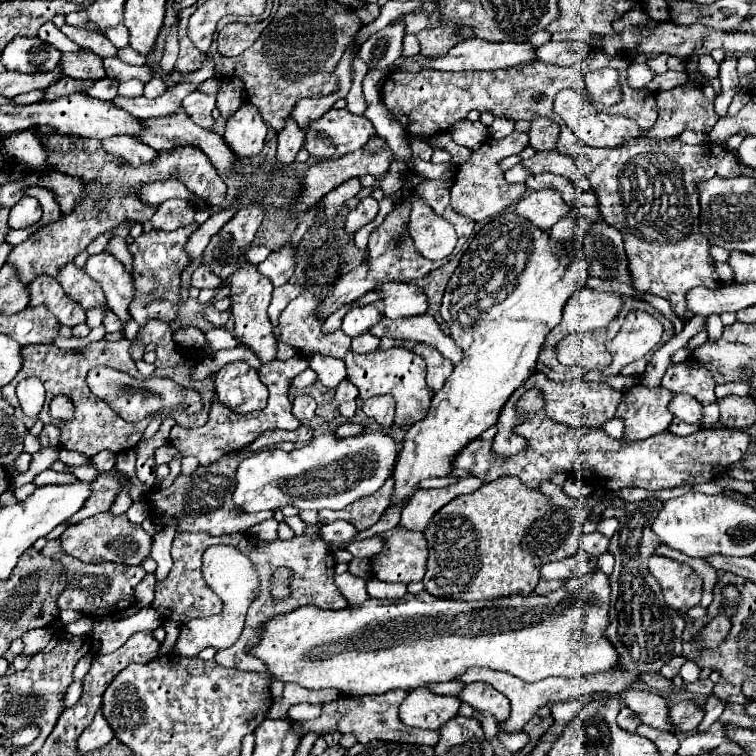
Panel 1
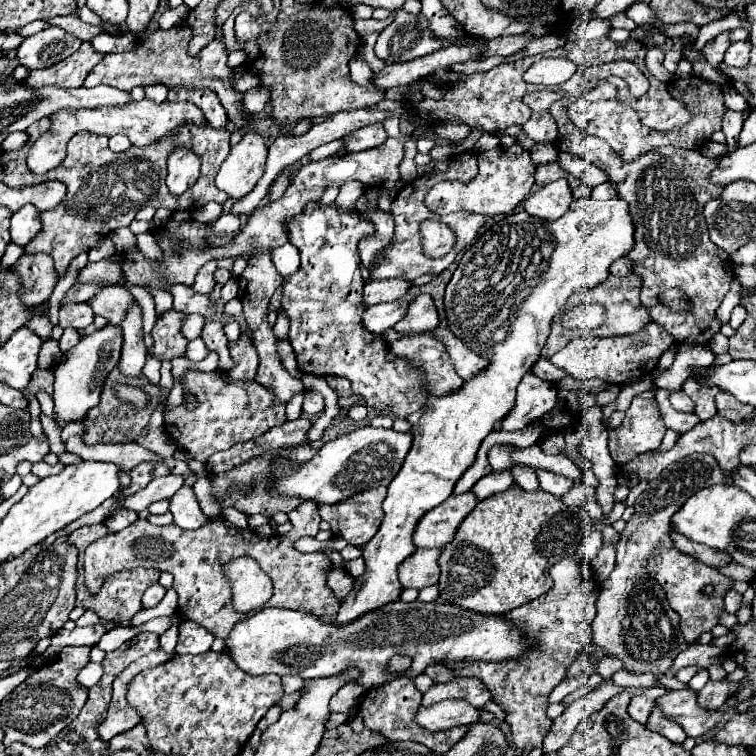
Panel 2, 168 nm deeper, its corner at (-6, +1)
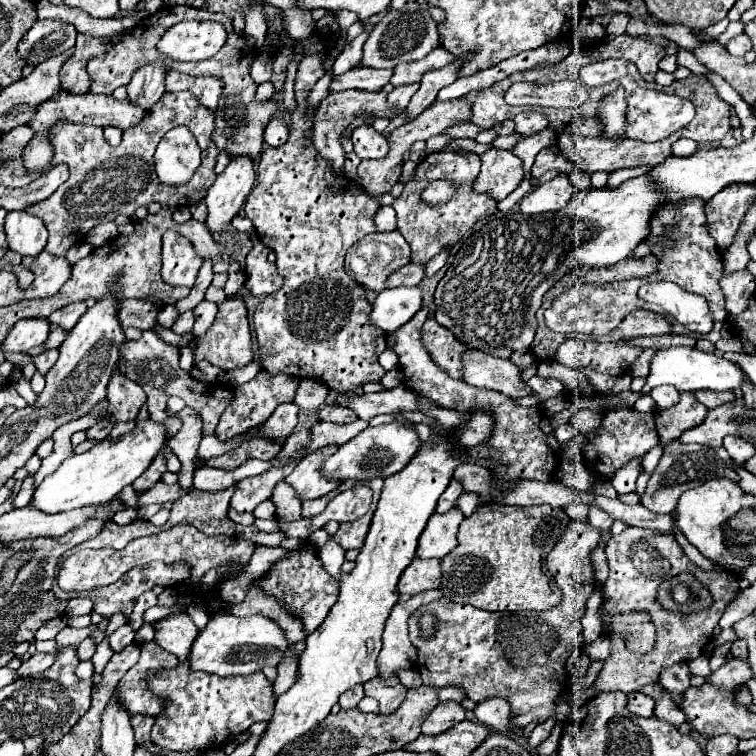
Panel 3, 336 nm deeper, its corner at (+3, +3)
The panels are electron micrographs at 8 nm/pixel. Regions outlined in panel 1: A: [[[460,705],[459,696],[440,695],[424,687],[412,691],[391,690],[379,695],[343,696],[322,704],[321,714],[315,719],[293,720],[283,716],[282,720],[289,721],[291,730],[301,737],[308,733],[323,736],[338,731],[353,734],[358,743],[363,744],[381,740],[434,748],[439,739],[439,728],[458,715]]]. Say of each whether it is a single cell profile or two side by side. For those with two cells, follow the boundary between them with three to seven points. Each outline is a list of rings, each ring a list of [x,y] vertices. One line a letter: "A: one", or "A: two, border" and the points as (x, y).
A: two, border (408, 691), (398, 707), (398, 718), (409, 726), (438, 730)

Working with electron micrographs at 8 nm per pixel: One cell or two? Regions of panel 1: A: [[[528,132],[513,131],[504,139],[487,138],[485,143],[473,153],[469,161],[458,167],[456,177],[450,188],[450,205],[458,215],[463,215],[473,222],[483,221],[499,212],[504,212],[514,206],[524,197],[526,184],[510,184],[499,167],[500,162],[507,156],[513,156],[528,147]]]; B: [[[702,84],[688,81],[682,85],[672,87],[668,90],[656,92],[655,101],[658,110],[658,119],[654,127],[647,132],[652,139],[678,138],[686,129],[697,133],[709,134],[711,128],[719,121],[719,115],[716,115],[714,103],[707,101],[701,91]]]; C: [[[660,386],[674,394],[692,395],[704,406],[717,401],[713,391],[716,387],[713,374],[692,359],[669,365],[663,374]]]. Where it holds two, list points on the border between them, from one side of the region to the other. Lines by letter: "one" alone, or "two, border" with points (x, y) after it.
A: one
B: one
C: one

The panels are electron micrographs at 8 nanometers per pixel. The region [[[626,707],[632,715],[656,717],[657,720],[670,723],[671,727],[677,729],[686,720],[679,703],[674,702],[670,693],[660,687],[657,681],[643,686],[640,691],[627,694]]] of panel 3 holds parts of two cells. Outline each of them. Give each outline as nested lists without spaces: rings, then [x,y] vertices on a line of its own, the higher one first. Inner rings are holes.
[[[657,681],[643,686],[639,692],[652,698],[653,717],[656,717],[657,720],[670,723],[671,727],[677,729],[685,722],[685,714],[680,709],[679,703],[674,702],[670,693],[660,687],[660,683]]]
[[[630,692],[627,694],[627,710],[632,715],[643,718],[653,717],[653,701],[649,696],[645,696],[642,692]]]

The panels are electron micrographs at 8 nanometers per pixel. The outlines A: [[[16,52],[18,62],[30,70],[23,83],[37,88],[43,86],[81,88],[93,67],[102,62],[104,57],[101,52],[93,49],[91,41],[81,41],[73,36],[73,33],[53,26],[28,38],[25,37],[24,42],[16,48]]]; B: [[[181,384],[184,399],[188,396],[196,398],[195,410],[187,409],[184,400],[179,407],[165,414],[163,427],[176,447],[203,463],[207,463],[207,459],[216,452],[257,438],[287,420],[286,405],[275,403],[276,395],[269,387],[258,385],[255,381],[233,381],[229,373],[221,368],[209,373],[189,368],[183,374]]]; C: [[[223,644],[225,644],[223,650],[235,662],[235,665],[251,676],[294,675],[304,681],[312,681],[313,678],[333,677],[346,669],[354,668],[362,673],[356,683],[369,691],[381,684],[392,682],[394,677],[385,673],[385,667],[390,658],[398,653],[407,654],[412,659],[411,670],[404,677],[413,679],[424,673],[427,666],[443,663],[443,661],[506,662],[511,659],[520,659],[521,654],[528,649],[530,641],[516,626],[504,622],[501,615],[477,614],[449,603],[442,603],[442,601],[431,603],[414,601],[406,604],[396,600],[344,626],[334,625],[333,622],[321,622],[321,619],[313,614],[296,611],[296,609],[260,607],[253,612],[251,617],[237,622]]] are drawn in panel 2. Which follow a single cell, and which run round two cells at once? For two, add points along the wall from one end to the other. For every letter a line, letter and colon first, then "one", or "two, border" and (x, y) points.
A: two, border (82, 41), (76, 51), (62, 60), (49, 67), (32, 69), (30, 71)
B: one
C: one

